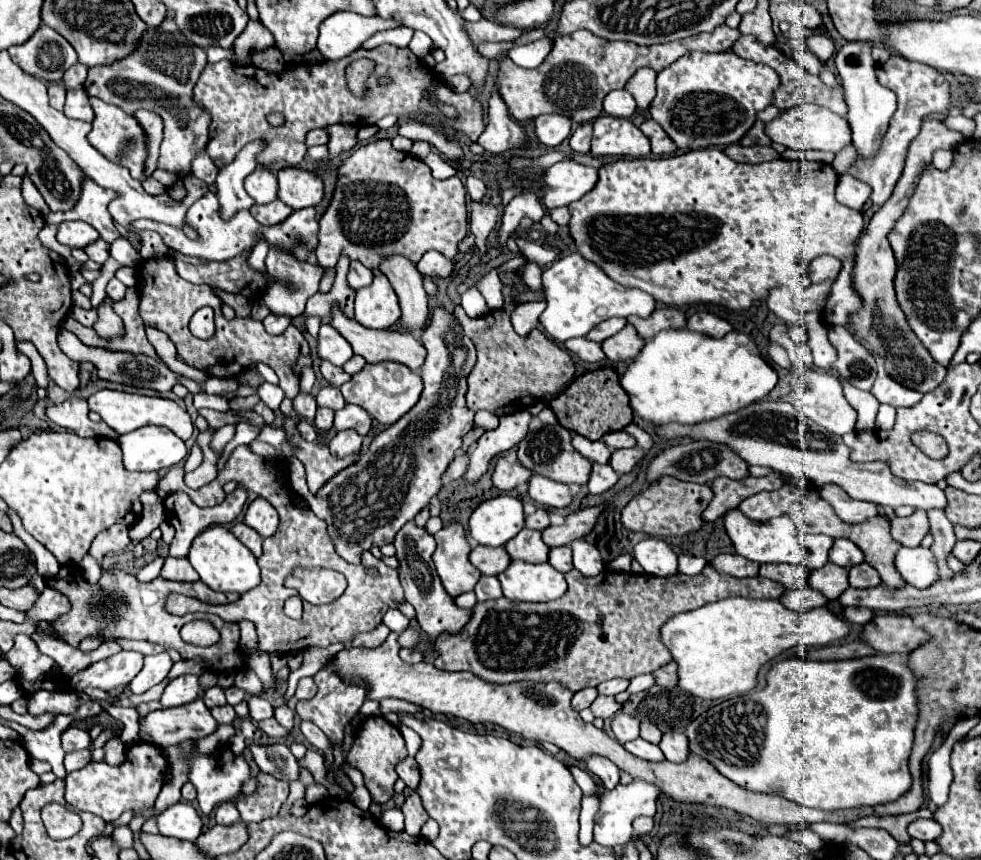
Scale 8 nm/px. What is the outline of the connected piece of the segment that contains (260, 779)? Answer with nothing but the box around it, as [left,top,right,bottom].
[235,773,289,823]

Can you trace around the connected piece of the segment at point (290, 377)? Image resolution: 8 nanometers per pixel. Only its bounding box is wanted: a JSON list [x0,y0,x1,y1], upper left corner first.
[137,257,311,399]

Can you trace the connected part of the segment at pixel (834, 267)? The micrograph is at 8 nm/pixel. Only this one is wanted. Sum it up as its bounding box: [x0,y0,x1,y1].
[809,255,841,283]

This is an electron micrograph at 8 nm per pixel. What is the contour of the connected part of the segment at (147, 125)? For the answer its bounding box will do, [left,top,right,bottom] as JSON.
[135,111,163,177]

